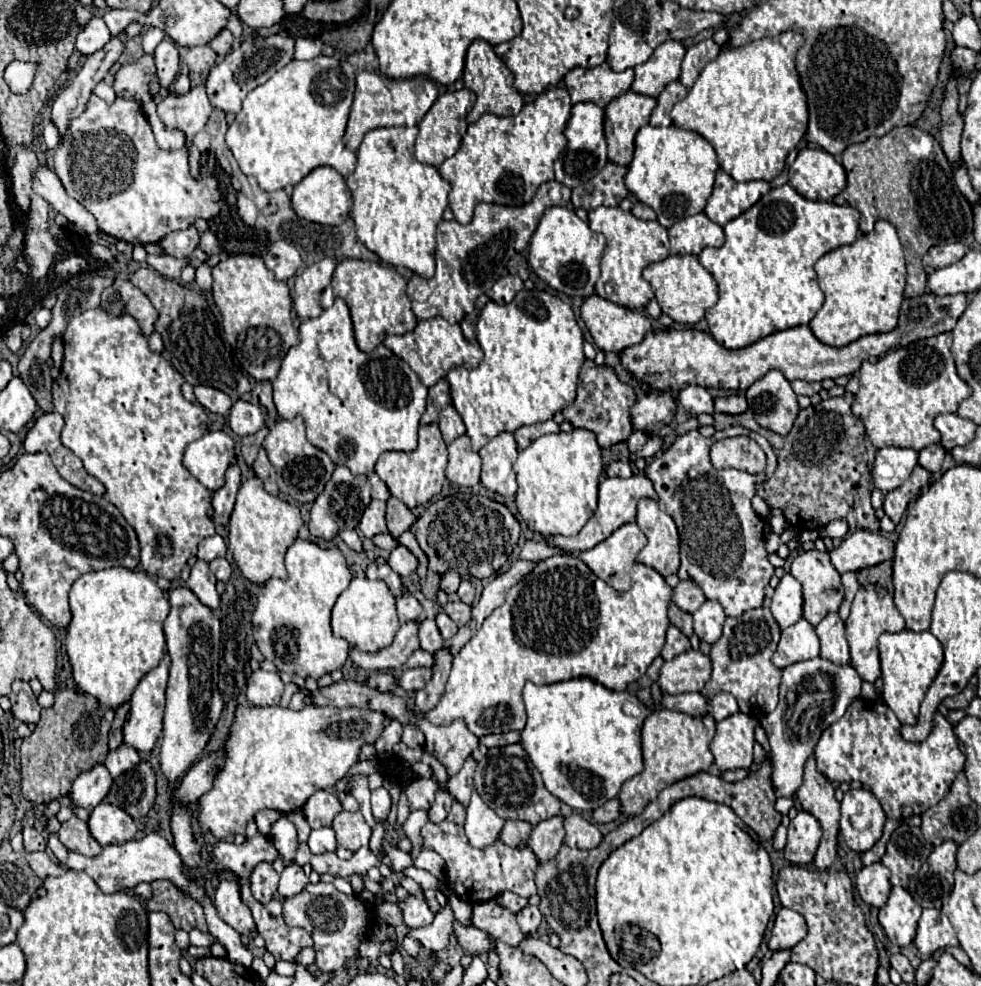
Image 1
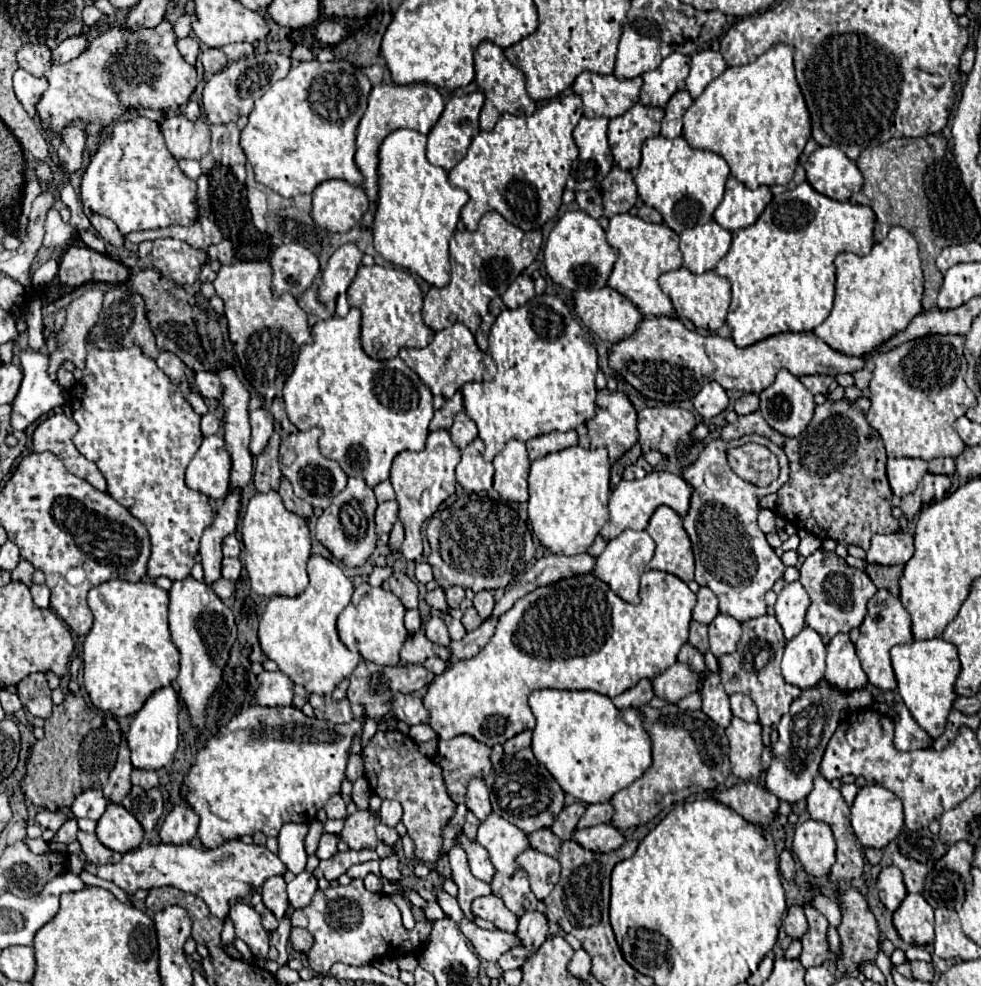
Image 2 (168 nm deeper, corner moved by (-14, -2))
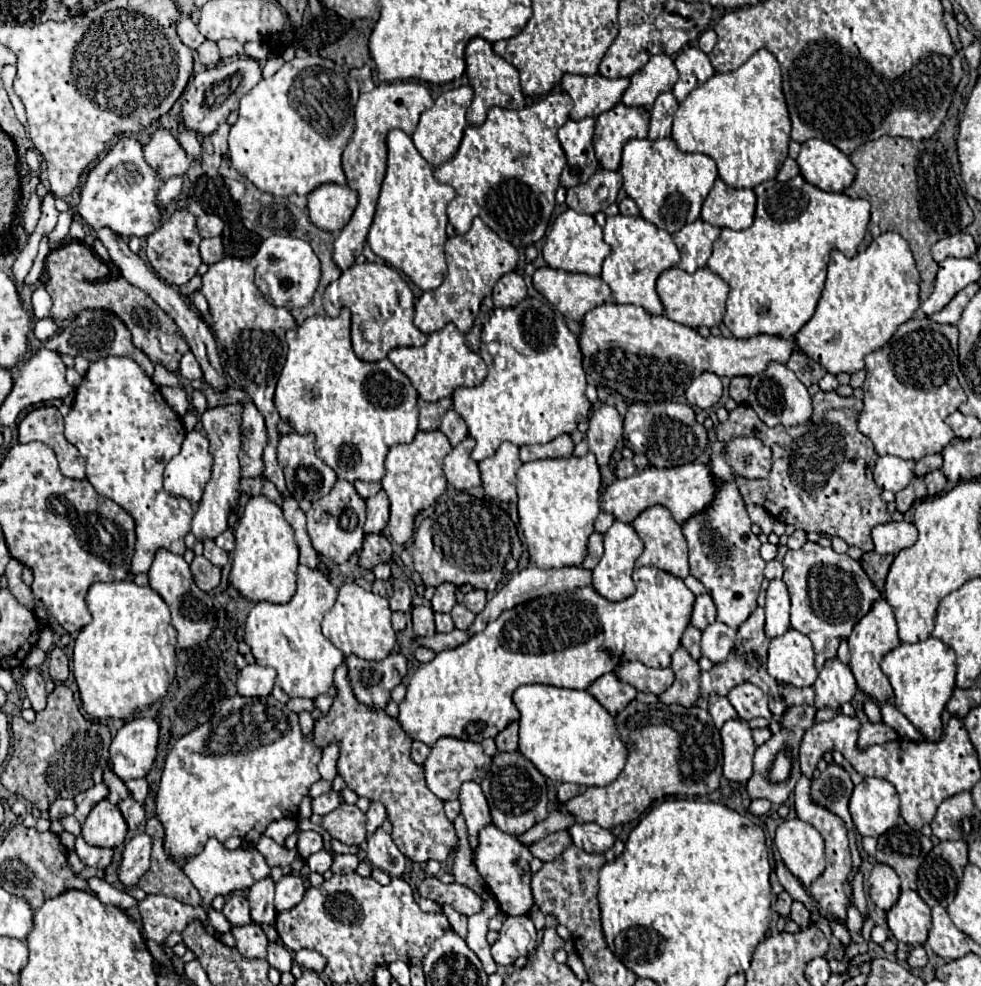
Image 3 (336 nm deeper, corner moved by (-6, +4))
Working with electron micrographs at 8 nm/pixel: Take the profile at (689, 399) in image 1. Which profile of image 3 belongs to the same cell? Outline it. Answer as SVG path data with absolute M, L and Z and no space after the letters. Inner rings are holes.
M701 373L687 389L687 401L689 405L709 409L711 405L719 403L723 393L721 379L715 373Z

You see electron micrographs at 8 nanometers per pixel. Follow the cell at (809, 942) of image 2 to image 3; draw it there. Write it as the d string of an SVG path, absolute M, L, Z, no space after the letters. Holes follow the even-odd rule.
M793 903L793 907L791 907L791 921L795 921L797 925L799 925L799 929L807 929L809 925L811 925L811 915L809 915L809 911L805 909L805 905L803 903Z

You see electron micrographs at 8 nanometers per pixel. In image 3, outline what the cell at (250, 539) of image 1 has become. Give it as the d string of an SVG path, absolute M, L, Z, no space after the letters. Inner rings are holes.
M249 497L235 527L235 557L231 565L231 583L251 601L287 603L295 595L299 565L299 547L287 525L283 511L267 497Z

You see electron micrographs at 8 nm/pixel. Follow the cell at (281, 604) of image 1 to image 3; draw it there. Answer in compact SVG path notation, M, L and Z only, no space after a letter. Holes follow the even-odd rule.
M299 565L297 575L297 593L287 603L269 603L259 601L245 623L245 643L251 647L251 653L259 665L273 667L277 671L277 685L289 695L289 697L307 697L315 699L317 695L325 693L333 685L333 673L343 663L343 653L321 633L321 621L323 615L333 607L337 599L337 587L329 581L327 573L319 569L311 569L307 565Z

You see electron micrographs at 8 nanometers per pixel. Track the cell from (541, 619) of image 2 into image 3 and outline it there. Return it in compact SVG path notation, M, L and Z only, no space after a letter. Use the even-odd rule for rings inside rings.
M641 567L641 569L635 569L635 587L637 591L623 599L623 601L607 601L605 597L601 597L593 587L583 587L583 589L573 589L571 593L561 593L561 595L547 595L547 597L539 597L535 601L527 601L523 605L517 605L509 611L503 611L499 615L499 619L491 621L485 631L473 635L467 643L455 647L455 649L445 649L441 653L437 653L437 657L425 665L419 665L419 669L415 671L409 687L407 687L407 697L405 701L399 705L399 723L401 727L405 729L405 733L411 737L411 739L419 739L423 743L427 743L429 747L433 747L433 743L439 739L439 737L457 737L457 739L467 739L467 741L477 741L481 743L483 739L487 737L497 737L509 723L513 721L519 721L519 709L515 707L513 703L513 693L517 687L525 685L525 683L545 683L545 685L553 685L553 687L569 687L569 689L587 689L591 683L595 683L599 677L607 675L607 673L613 673L615 667L617 667L617 661L641 661L643 665L647 667L669 667L671 663L671 655L673 651L681 645L681 635L685 631L685 627L689 625L689 619L691 619L691 607L693 607L693 601L695 601L695 595L685 587L683 579L667 573L667 571L661 571L657 567Z

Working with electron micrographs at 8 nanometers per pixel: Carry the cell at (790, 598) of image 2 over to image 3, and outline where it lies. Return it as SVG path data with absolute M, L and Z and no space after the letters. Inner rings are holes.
M773 579L767 587L767 599L765 599L765 613L767 613L767 623L765 623L765 633L767 637L777 637L783 635L789 627L789 593L787 585L781 579Z

